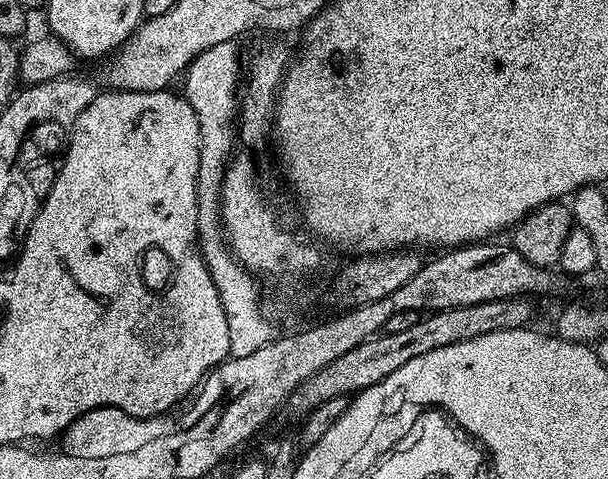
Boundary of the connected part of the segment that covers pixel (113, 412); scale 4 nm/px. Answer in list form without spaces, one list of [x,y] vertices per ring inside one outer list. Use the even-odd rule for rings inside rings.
[[[103,405],[74,419],[74,423],[70,423],[70,427],[59,434],[58,442],[60,441],[59,448],[66,455],[85,459],[107,458],[115,454],[124,454],[125,451],[137,450],[153,439],[162,439],[162,435],[176,432],[177,428],[178,422],[172,415],[132,417],[118,407]]]

